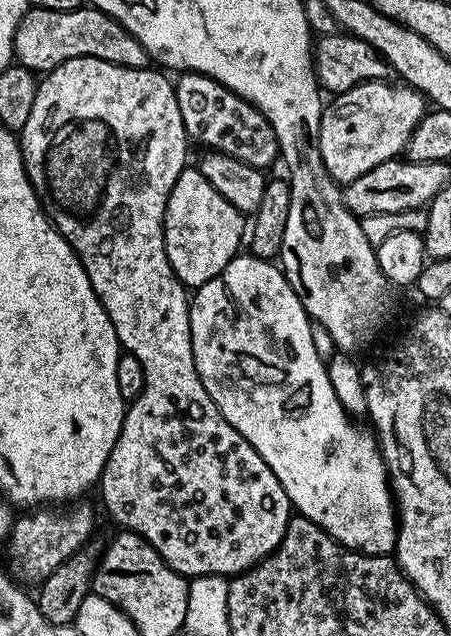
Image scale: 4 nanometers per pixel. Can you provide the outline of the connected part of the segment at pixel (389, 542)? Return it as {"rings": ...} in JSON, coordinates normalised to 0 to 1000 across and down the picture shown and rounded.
{"rings":[[[552,396],[514,406],[503,415],[503,421],[494,421],[494,428],[486,428],[486,434],[459,440],[459,447],[435,451],[419,484],[419,520],[432,560],[432,579],[450,597],[450,610],[459,610],[468,629],[481,637],[490,653],[561,700],[565,711],[574,711],[574,717],[583,717],[592,736],[601,736],[601,742],[610,742],[619,761],[627,761],[627,774],[636,774],[643,797],[665,813],[696,821],[710,833],[723,833],[732,846],[745,849],[769,865],[787,865],[794,871],[869,873],[880,862],[885,808],[876,800],[876,777],[867,769],[867,753],[863,736],[854,731],[854,717],[845,712],[845,703],[834,687],[816,675],[812,675],[814,678],[798,676],[783,665],[789,662],[778,660],[778,653],[752,635],[752,623],[743,623],[743,610],[734,610],[723,564],[710,563],[698,553],[698,535],[690,535],[692,514],[694,506],[685,492],[672,484],[663,465],[645,453],[621,417],[565,406]]]}

